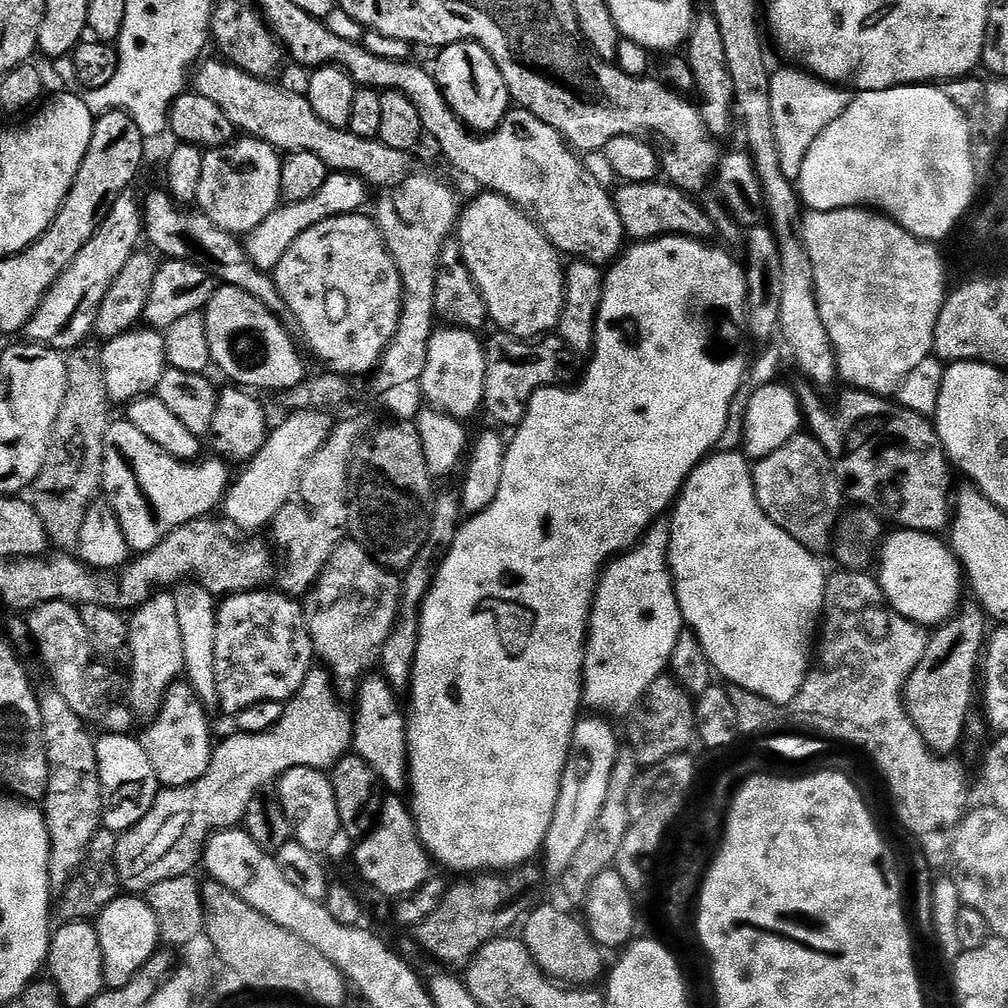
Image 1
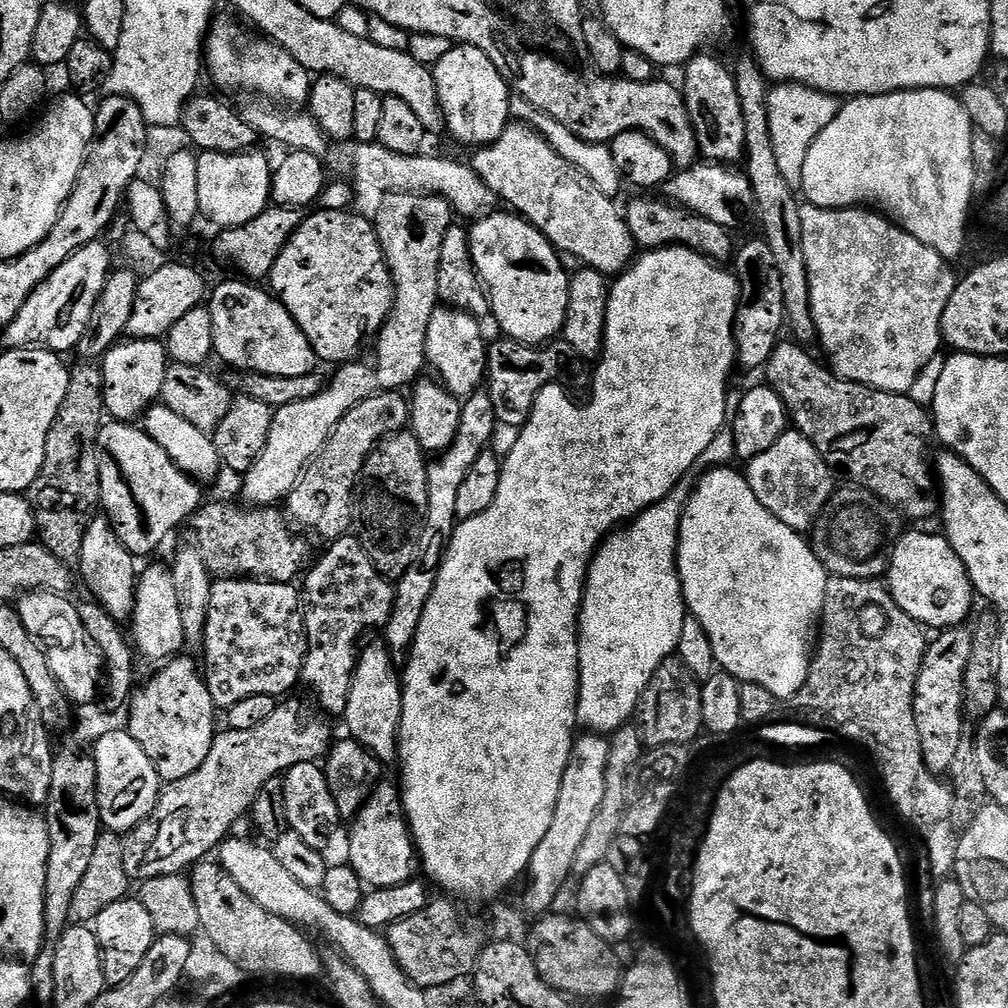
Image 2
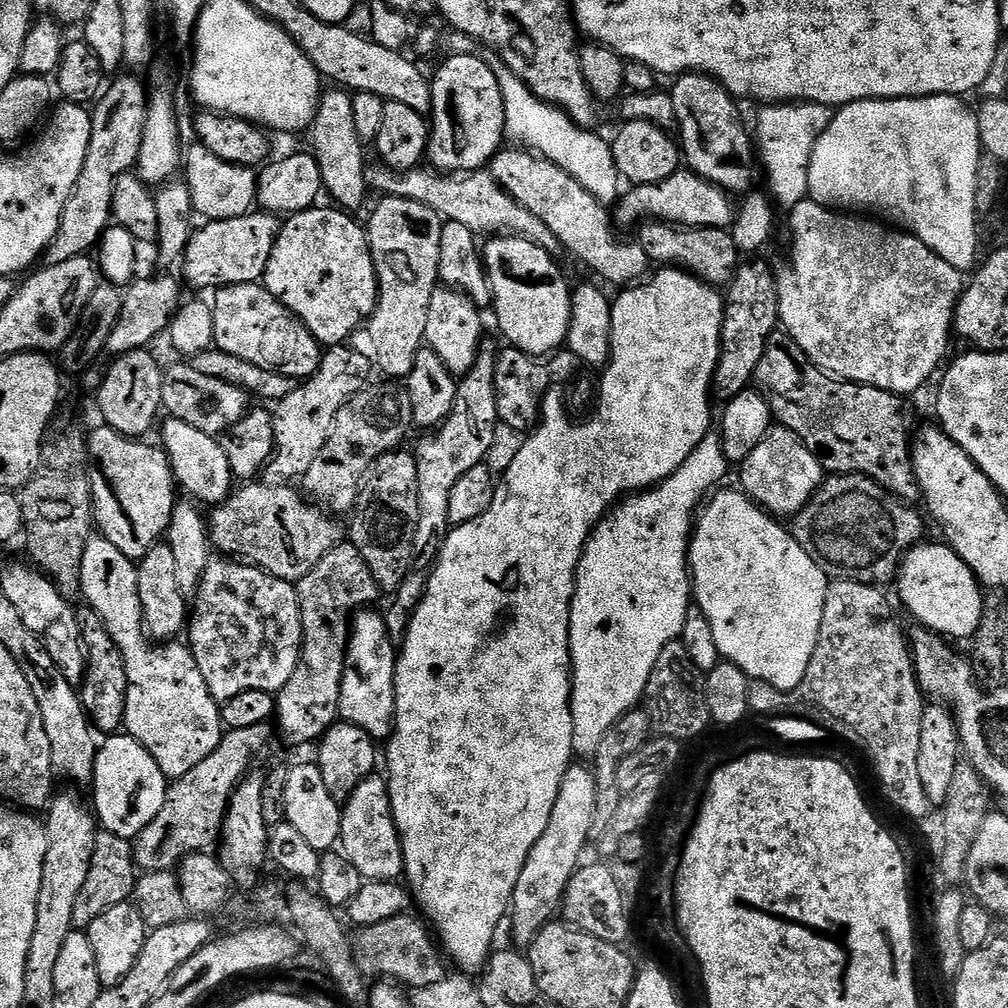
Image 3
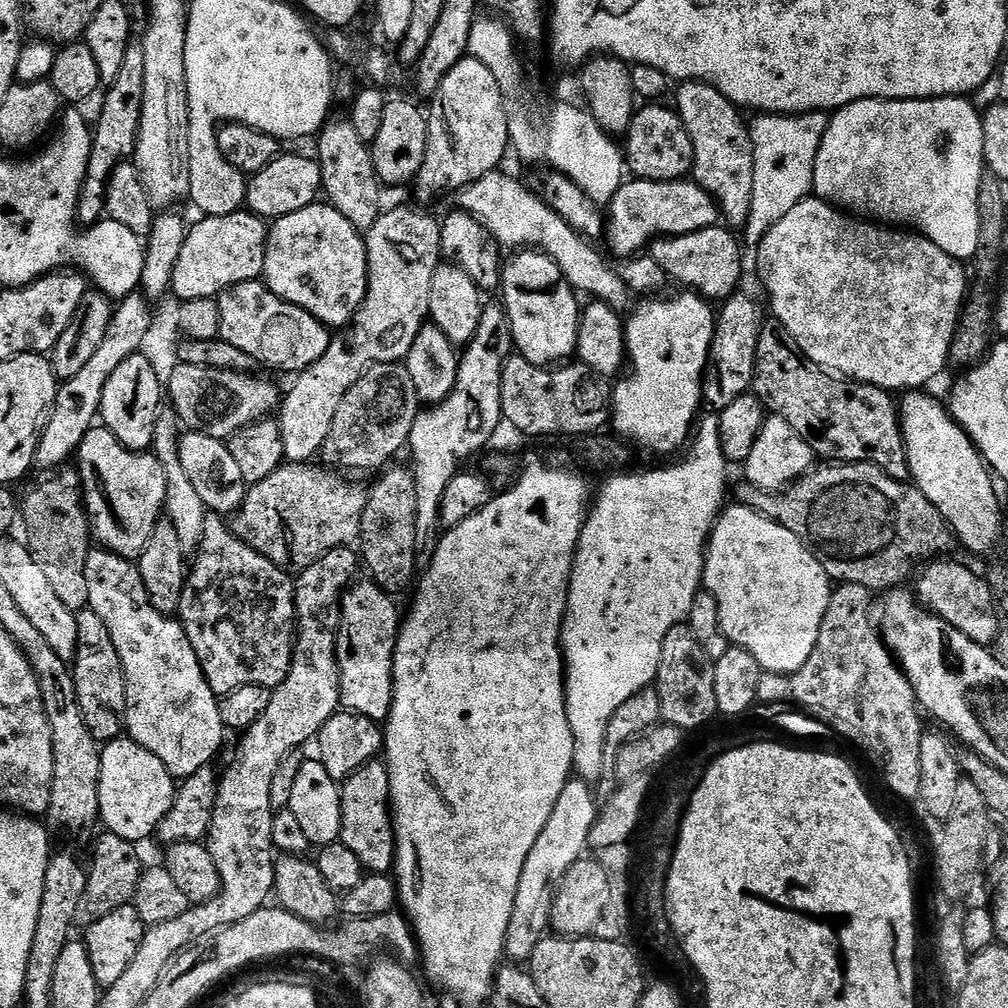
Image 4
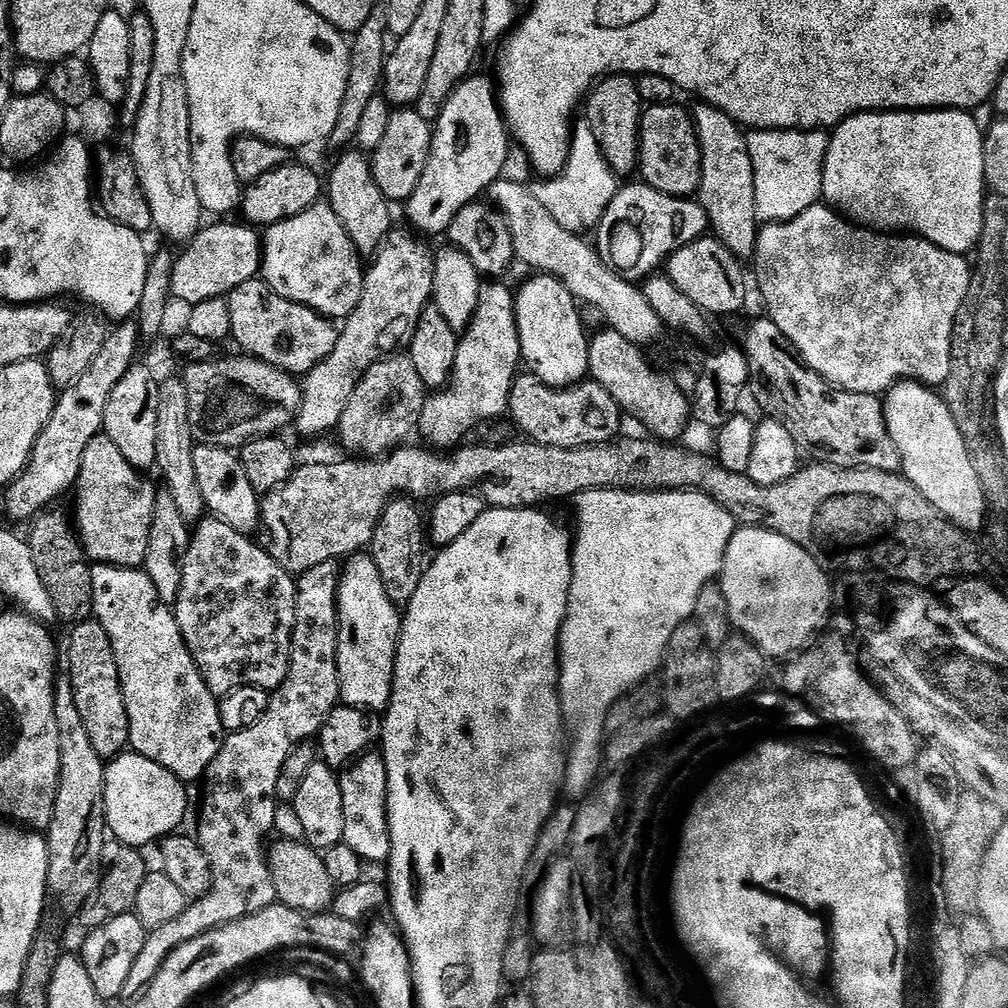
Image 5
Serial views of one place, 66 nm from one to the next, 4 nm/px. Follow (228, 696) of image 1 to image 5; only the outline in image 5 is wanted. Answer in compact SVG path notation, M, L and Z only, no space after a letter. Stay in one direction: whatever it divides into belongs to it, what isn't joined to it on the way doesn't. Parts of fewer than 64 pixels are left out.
M208 514L191 529L188 549L184 551L182 584L174 605L178 630L190 650L202 678L208 683L208 689L217 694L229 692L238 686L258 686L265 690L274 690L288 676L288 655L292 645L292 626L296 613L296 580L293 573L287 572L284 566L270 555L267 547L261 546L259 543L256 545L252 539L251 535L234 530L230 526L226 526L226 522Z

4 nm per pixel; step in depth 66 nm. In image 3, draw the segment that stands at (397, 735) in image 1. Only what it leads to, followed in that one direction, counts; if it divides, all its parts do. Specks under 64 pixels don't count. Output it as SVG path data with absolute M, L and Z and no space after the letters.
M361 610L352 618L352 630L348 634L348 662L344 666L344 681L340 691L341 721L366 730L373 740L384 742L393 735L396 723L396 662L397 645L390 638L388 628L384 625L384 617L376 610Z

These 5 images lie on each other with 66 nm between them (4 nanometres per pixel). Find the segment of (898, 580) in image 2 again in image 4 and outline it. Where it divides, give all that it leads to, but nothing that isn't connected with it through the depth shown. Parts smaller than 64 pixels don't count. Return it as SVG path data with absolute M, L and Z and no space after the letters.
M948 558L937 559L925 568L928 569L921 574L920 581L914 587L920 603L950 626L962 630L966 638L985 646L991 645L991 640L1000 632L1000 624L996 621L998 616L986 580L979 575L976 577L964 564L951 564Z

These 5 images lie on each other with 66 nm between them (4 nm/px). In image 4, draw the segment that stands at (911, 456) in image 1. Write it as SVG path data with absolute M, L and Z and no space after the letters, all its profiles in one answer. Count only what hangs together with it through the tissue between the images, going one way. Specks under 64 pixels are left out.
M778 322L765 323L760 330L756 376L751 391L762 401L775 419L785 420L799 436L812 447L813 453L824 462L845 464L877 464L890 478L907 481L908 455L904 453L904 433L900 431L900 414L891 391L876 388L873 384L857 384L837 378L815 364L798 346L798 342Z

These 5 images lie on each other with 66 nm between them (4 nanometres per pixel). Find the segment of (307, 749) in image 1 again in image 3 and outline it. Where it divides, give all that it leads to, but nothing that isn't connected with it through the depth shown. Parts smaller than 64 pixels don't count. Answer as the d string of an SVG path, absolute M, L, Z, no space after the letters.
M268 724L246 726L246 730L228 730L220 737L220 745L210 758L198 762L190 774L171 781L166 802L158 810L158 818L135 837L136 866L141 873L167 872L195 852L209 851L220 840L228 804L241 780L249 775L252 759L263 750L271 738Z

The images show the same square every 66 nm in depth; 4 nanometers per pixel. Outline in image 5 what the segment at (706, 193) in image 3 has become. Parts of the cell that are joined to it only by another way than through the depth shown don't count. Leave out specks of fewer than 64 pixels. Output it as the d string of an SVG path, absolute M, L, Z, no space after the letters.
M635 182L617 191L614 202L606 206L600 223L594 229L596 253L619 276L627 276L633 282L643 281L657 271L668 257L682 246L700 239L709 231L706 210L699 199L687 196L662 194L648 184Z

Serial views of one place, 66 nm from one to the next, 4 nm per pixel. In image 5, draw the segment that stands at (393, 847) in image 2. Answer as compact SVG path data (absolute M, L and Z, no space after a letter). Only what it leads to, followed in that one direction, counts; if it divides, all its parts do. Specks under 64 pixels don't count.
M369 750L355 762L347 765L339 773L340 794L342 798L342 822L344 839L342 843L350 846L361 861L387 861L390 852L388 834L388 779L386 760L383 755Z

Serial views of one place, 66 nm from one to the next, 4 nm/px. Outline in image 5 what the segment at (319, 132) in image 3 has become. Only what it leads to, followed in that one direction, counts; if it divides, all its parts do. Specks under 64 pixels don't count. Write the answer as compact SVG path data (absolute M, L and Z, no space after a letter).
M344 150L337 156L340 157L333 162L328 176L326 172L326 203L334 210L334 214L338 214L338 222L342 222L356 251L361 254L375 253L380 243L393 231L393 205L382 194L382 190L378 190L378 182L365 153L359 150Z

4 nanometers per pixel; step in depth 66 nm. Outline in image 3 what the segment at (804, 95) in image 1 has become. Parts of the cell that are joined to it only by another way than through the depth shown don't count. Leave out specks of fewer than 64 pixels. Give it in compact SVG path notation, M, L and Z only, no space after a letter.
M793 102L791 104L770 104L759 109L761 112L756 116L756 128L754 124L754 144L758 149L758 160L762 165L762 172L764 168L764 176L768 179L768 188L772 191L772 196L778 203L784 207L784 210L790 210L798 202L802 202L808 196L808 183L810 182L810 158L814 154L814 146L818 142L818 138L822 138L822 134L830 126L834 112L827 104L805 104L803 102Z

